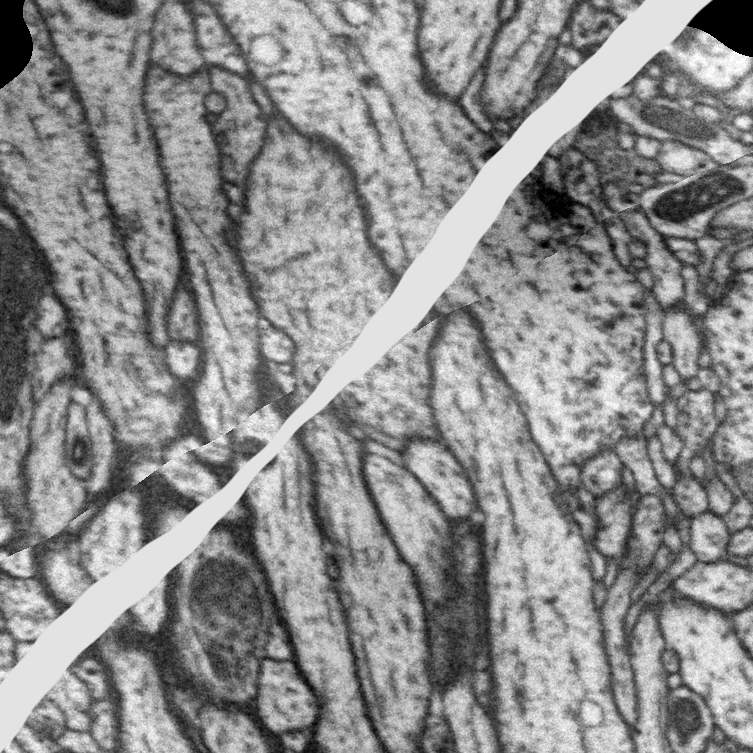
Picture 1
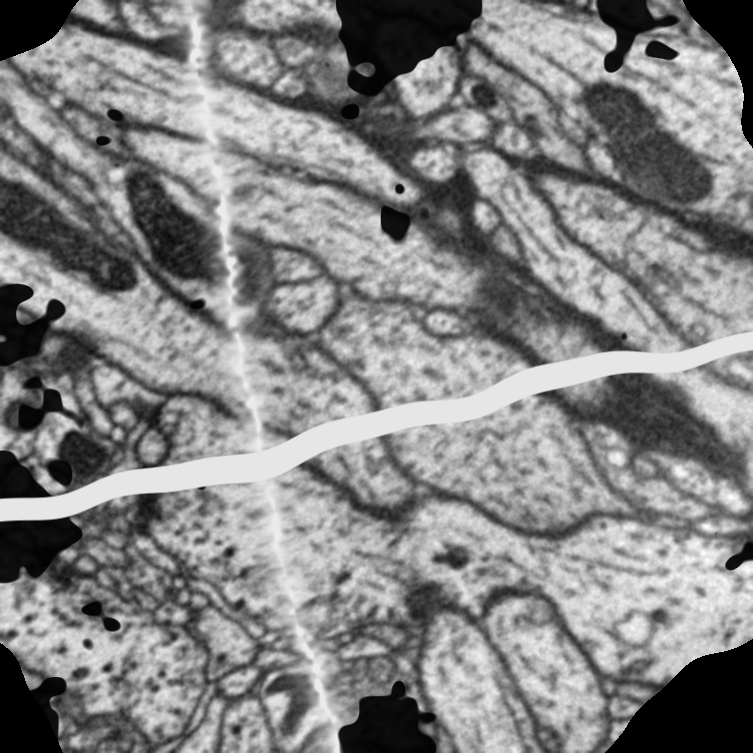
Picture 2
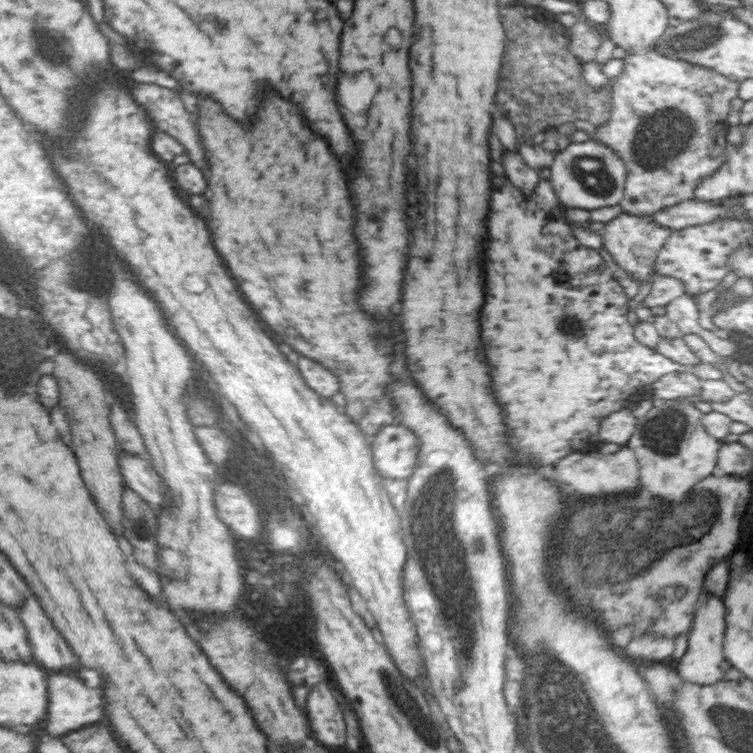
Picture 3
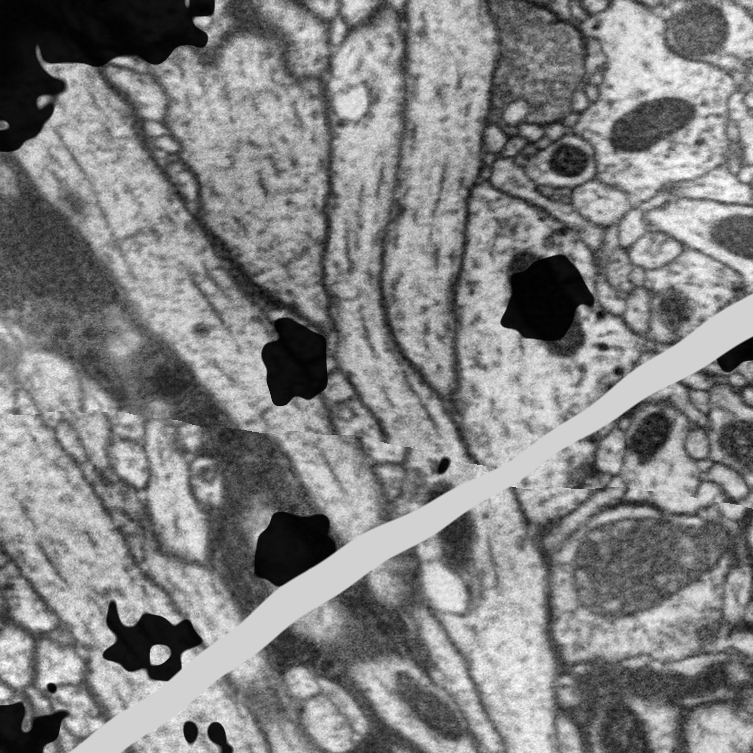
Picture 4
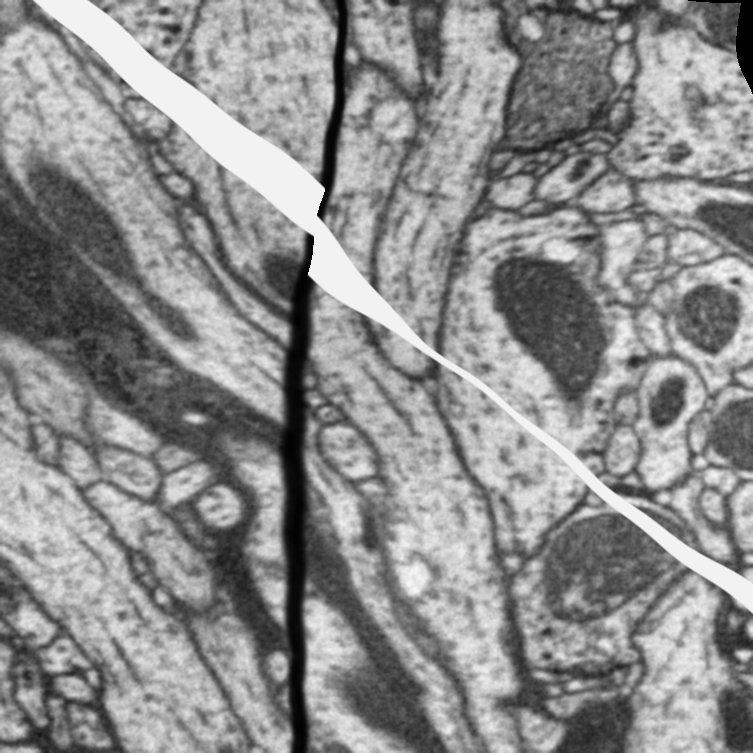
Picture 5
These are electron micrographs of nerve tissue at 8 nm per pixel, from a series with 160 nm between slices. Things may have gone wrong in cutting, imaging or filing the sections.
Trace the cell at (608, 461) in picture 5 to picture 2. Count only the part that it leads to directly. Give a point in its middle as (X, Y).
(152, 444)

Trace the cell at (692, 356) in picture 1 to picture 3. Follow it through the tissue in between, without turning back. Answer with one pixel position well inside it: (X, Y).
(633, 244)

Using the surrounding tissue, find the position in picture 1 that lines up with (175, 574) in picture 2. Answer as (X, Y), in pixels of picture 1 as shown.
(670, 393)

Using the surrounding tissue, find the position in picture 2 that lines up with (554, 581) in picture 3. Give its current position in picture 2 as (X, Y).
(114, 309)

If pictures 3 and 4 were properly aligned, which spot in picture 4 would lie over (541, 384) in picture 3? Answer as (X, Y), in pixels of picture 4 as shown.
(516, 375)

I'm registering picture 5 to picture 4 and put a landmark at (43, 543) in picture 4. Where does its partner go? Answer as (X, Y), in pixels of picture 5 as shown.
(54, 566)

